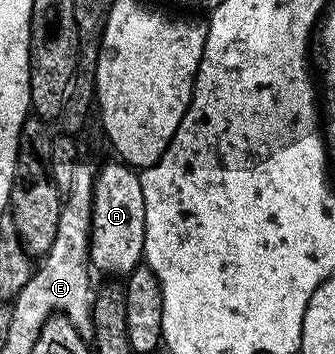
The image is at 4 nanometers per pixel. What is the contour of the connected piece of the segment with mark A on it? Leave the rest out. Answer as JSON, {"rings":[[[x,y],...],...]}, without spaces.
{"rings":[[[122,160],[107,161],[95,173],[95,182],[91,190],[91,247],[89,261],[103,273],[116,273],[116,278],[126,278],[128,273],[140,268],[145,247],[145,195],[141,195],[141,179],[132,166]]]}

